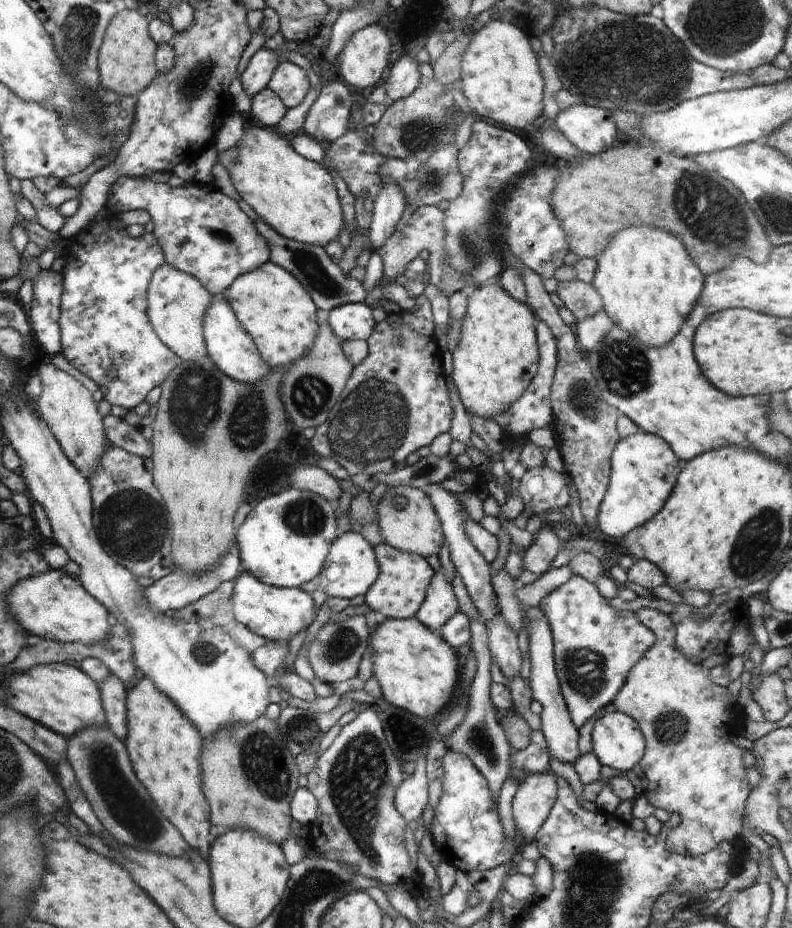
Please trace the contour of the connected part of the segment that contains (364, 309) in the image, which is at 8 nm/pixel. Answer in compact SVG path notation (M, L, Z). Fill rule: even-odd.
M346 303L332 308L328 314L328 324L341 342L368 340L375 323L372 309L365 303Z

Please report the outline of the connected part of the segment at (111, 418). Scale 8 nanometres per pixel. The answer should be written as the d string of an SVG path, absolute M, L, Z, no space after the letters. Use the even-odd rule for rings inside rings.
M110 413L106 415L104 434L114 447L126 449L141 457L151 458L153 455L151 440L146 440L138 428L132 428L123 418Z

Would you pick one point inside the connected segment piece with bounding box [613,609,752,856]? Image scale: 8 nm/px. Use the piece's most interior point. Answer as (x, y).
(694, 770)

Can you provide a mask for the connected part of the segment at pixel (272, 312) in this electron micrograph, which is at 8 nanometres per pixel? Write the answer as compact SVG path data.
M268 260L252 272L238 276L222 296L271 369L300 360L310 350L310 344L314 344L319 308L300 281L282 266Z

